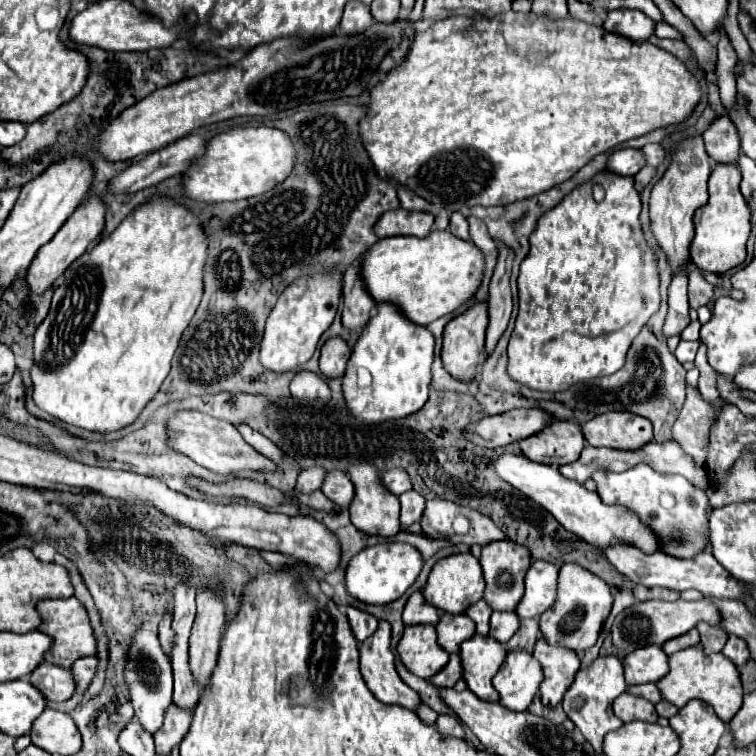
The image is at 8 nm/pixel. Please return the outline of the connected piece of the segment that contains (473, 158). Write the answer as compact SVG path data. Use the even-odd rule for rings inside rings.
M508 10L504 14L496 14L496 18L484 18L482 14L476 18L454 16L446 20L434 22L428 30L418 32L412 48L406 56L406 62L396 66L386 80L382 80L370 94L368 114L360 120L360 136L364 148L368 150L376 172L382 178L390 178L414 190L418 196L428 200L430 204L458 204L462 208L470 206L504 206L522 198L530 198L534 194L546 192L552 186L574 176L584 164L588 164L594 156L620 146L626 140L640 138L652 130L666 128L670 124L686 122L696 106L702 100L702 88L698 78L688 70L688 66L678 60L674 54L650 44L650 42L628 42L628 38L620 38L620 34L608 34L602 26L594 26L572 16L550 20L532 12L514 12Z

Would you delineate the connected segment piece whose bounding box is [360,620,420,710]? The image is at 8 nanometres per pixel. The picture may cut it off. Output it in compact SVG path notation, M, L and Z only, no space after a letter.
M380 620L376 632L360 644L360 674L366 682L366 686L370 688L370 692L380 702L398 704L398 706L404 706L410 710L416 710L416 706L420 704L420 696L402 682L402 678L398 676L398 672L394 668L394 654L390 650L390 624L386 620Z

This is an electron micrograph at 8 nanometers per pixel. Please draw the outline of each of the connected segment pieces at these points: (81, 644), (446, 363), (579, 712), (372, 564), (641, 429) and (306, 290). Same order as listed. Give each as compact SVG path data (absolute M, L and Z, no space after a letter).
M74 596L64 598L64 600L40 600L36 604L36 610L38 610L40 618L42 618L38 630L52 638L52 646L50 646L48 654L44 656L46 662L70 668L74 660L96 654L96 640L94 640L94 634L92 634L88 614L86 614L84 606Z
M476 302L472 308L450 320L444 328L444 346L442 346L442 366L454 378L472 378L476 380L478 368L486 362L488 354L484 354L484 340L486 340L486 326L488 326L488 306L486 302Z
M598 656L590 666L584 666L578 670L574 684L566 690L562 706L568 718L578 726L578 730L584 734L584 738L592 744L592 748L600 754L602 752L602 740L608 732L618 730L624 722L614 716L612 702L626 690L624 682L624 668L622 660L618 656Z
M382 542L370 548L364 548L356 554L346 570L346 588L348 592L366 602L366 604L390 604L398 600L418 578L424 566L424 558L416 552L412 544L406 542Z
M606 412L582 424L584 438L590 446L606 446L620 450L638 450L654 440L652 422L628 412Z
M312 274L288 286L272 308L260 344L260 362L272 372L290 372L308 362L324 330L332 324L342 294L342 274Z

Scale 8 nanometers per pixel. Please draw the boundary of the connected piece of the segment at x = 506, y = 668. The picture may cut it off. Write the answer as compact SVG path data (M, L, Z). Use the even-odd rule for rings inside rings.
M526 648L508 650L504 664L492 678L494 688L500 692L500 704L510 710L528 710L540 682L540 664Z

